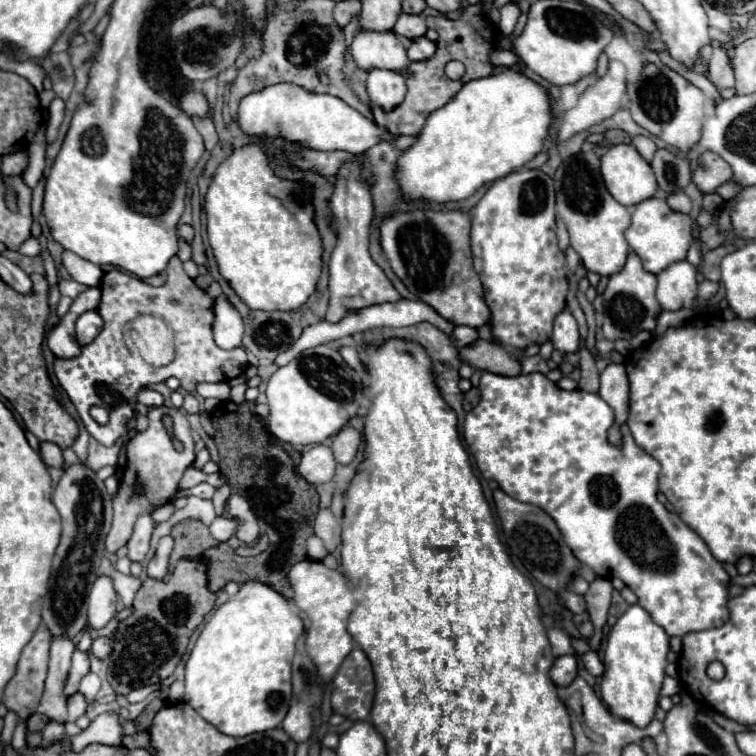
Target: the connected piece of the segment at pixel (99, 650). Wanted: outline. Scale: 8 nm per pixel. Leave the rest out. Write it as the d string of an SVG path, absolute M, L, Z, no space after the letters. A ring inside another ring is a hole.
M100 637L92 643L92 655L98 659L106 659L110 655L110 651L112 651L112 643L106 637Z

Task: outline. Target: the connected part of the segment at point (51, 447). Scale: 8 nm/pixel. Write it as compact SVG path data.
M48 441L40 443L40 457L48 467L62 467L62 463L64 463L60 447L54 443L48 443Z

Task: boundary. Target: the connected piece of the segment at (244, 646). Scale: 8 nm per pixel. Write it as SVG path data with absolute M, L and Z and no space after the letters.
M260 581L242 583L240 591L220 605L204 625L190 659L186 661L186 703L192 705L208 723L232 737L244 737L258 731L274 729L288 713L292 685L290 667L294 659L296 639L302 635L304 623L290 599Z

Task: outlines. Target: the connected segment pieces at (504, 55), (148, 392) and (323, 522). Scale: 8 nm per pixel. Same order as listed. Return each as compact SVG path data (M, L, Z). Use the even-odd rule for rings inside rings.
M494 49L490 53L490 63L500 69L500 67L512 67L516 65L516 55L512 51L500 51L500 49Z
M140 389L138 391L138 401L140 403L144 403L144 405L154 405L154 407L158 407L158 405L162 405L162 395L160 393L156 393L156 391L152 391L152 389Z
M320 509L314 523L314 533L326 543L326 549L332 553L340 545L340 521L330 509Z

